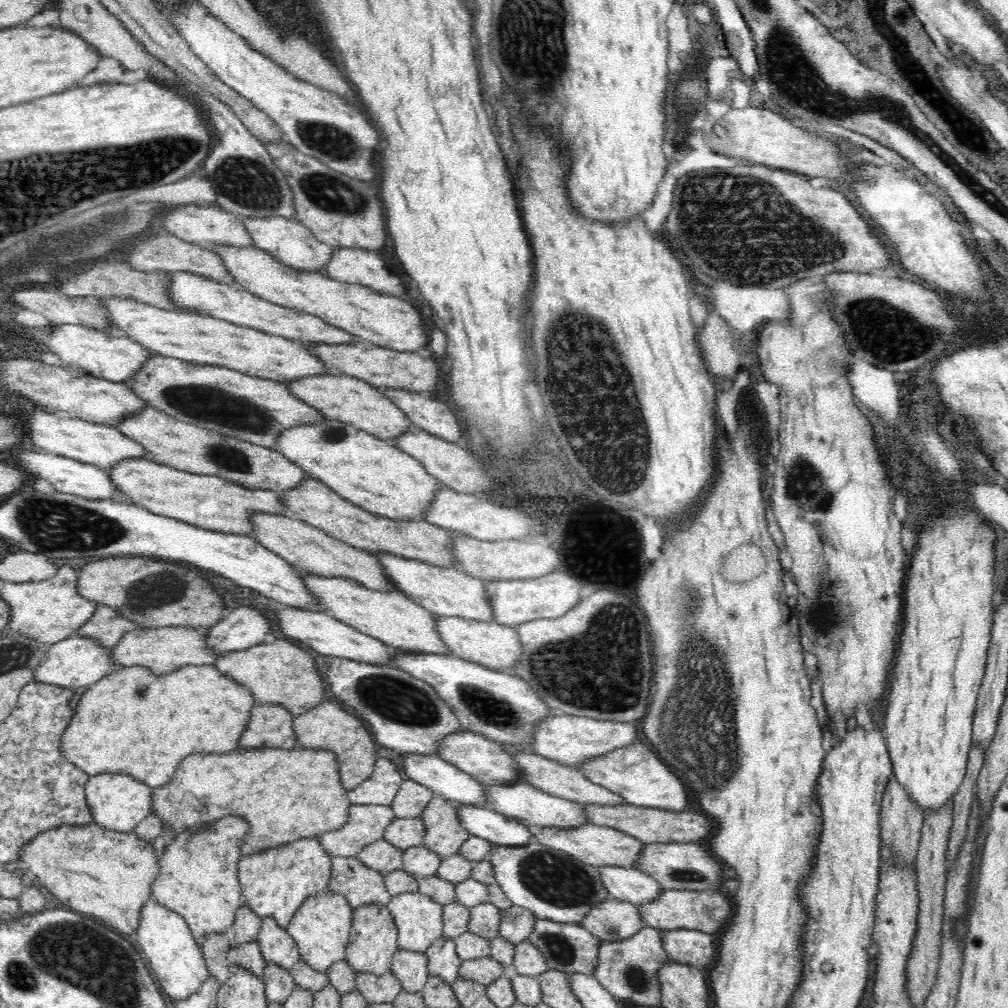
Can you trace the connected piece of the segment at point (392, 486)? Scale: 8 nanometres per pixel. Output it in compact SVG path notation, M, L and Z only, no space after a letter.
M332 418L284 430L276 438L274 449L302 467L311 477L322 481L324 485L340 494L340 497L372 514L392 520L425 521L424 512L429 510L438 491L444 487L443 483L433 477L420 461L400 450L392 442L380 440L369 432L358 430L351 424Z

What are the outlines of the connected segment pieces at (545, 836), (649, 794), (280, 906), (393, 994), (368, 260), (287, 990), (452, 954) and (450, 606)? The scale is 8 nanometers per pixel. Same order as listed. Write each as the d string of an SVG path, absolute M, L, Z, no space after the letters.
M592 823L580 826L580 828L554 828L553 826L542 826L538 829L532 828L532 841L538 844L551 846L553 849L571 854L574 858L586 864L598 866L623 866L624 868L636 868L640 852L644 852L644 843L632 835L609 826L598 826Z
M636 741L600 758L592 758L584 765L576 766L576 769L581 770L586 778L597 785L622 795L630 805L670 811L688 810L688 790L684 782L670 772L670 768L664 766L654 752L650 752L644 744L636 744Z
M310 837L289 842L287 845L276 846L272 850L260 852L260 854L252 854L248 858L242 858L240 866L238 866L238 882L242 887L244 903L262 918L274 917L278 925L286 929L296 911L308 897L327 891L331 878L332 857L320 844L318 837Z
M391 970L380 976L359 972L356 981L356 990L369 1004L393 1003L398 994L404 991L401 981Z
M336 246L332 260L322 270L328 277L340 282L368 286L378 293L394 297L401 298L404 294L402 280L388 274L384 258L376 252Z
M267 962L262 980L265 985L265 996L269 1004L278 1002L283 1004L292 994L292 990L297 988L291 971L277 966L274 962Z
M438 937L425 953L431 976L442 978L450 986L460 978L459 971L463 960L457 955L453 938Z
M392 554L372 555L381 563L388 579L396 590L404 593L410 600L423 606L435 616L467 618L492 623L492 605L483 579L468 576L458 568L428 565L424 562L410 561Z

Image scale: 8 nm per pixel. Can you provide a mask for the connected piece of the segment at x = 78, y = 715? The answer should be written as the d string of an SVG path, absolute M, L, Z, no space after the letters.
M134 665L131 667L124 667L117 669L112 674L108 674L104 678L100 678L96 684L88 686L86 692L84 692L74 709L74 716L68 725L68 728L64 730L62 738L60 738L60 753L64 759L70 761L77 768L80 768L84 773L90 777L96 776L96 774L128 774L138 781L146 783L149 787L158 788L168 784L172 777L175 776L177 766L188 756L188 754L198 753L210 753L210 752L230 752L238 746L240 736L244 730L246 730L246 724L248 724L248 718L252 712L252 708L256 705L252 691L248 690L244 685L236 682L228 675L221 673L214 665L202 665L202 666L180 666L172 672L166 674L156 675L150 671L150 669Z

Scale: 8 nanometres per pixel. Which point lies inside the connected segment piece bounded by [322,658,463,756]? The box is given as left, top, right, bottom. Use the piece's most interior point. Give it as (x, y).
(407, 715)

